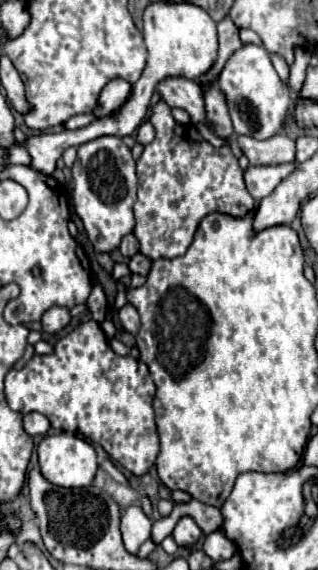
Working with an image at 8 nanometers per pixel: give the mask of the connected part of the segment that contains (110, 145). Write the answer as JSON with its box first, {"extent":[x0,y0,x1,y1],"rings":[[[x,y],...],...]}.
{"extent":[73,137,137,253],"rings":[[[99,137],[79,147],[73,173],[73,209],[81,217],[95,251],[111,253],[135,227],[133,203],[137,191],[135,159],[119,137]]]}

